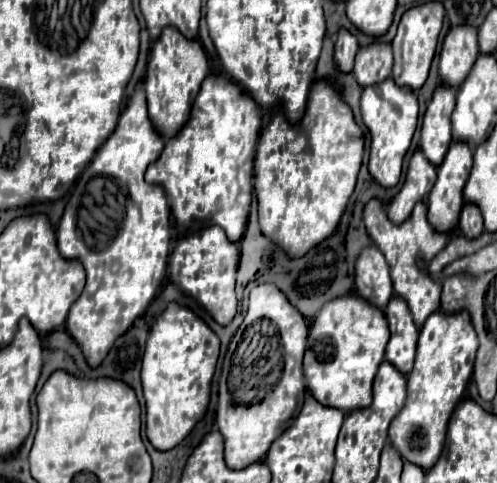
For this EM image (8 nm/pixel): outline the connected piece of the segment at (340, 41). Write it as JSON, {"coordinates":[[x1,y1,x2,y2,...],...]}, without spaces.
{"coordinates":[[341,28,337,32,337,40,335,40,335,62,337,62,339,70,343,70,343,72,353,70,353,58,355,58,357,48,359,48,357,38,347,28]]}

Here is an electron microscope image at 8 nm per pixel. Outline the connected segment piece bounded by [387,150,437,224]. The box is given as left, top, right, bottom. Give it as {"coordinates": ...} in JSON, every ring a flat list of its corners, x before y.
{"coordinates":[[415,150,415,154,409,160,409,170,403,188,397,192,397,196,389,204,389,220,395,224,401,224,409,218,413,206,419,200,425,200,431,192,437,178,435,166,425,158,421,150]]}

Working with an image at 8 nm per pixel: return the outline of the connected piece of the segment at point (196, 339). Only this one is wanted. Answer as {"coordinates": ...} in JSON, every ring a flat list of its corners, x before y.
{"coordinates":[[169,302,149,330,141,370,147,408,147,438,157,450,171,450,177,446,203,418,209,404,217,356,217,334,199,316,195,316,191,308]]}

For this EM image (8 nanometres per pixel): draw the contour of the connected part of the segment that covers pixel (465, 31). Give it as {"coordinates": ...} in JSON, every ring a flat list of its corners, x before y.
{"coordinates":[[453,26,441,48,441,60,439,60,439,76,447,86,459,86,475,58,479,56,479,44,477,44,477,28,473,26]]}

